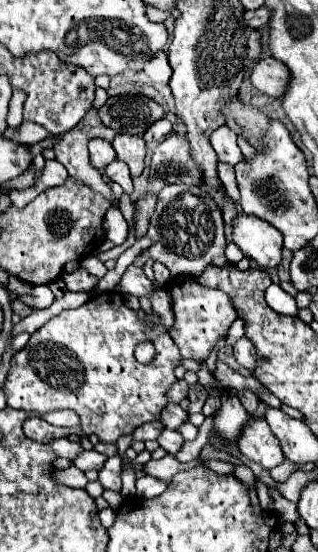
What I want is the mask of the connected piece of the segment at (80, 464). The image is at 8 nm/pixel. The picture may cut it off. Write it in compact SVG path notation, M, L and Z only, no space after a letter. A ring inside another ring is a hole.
M82 451L76 459L74 459L74 465L80 469L80 471L88 471L88 469L96 469L100 471L102 465L106 461L106 455L98 453L98 451Z

